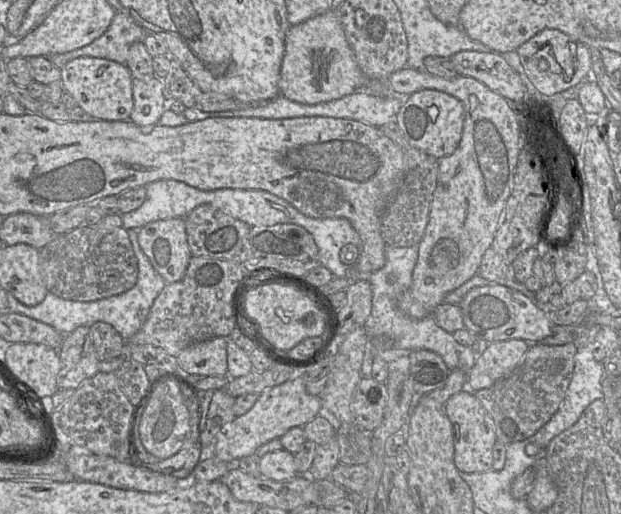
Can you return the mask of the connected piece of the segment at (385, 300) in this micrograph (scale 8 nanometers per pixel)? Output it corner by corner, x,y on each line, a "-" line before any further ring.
419,246
385,248
386,262
378,271
367,277
372,289
371,314
364,323
368,340
380,335
387,335
394,341
393,348
405,350
429,350
437,353
444,360
450,371
461,370
468,373
475,364
476,357
470,347
459,344
453,334
439,327
432,315
422,319
413,319
404,314
397,306
397,299
412,283
412,274
416,265

